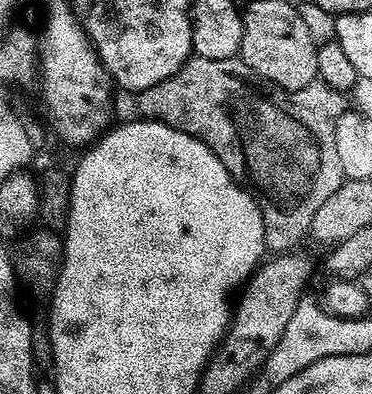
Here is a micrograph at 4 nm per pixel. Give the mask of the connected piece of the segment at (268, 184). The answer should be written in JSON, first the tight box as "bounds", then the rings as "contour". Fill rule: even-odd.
{"bounds":[137,56,348,252],"contour":[[[191,56],[186,59],[184,65],[180,67],[172,76],[168,76],[168,80],[164,80],[160,84],[152,84],[152,88],[144,88],[137,91],[138,110],[143,119],[153,120],[155,122],[163,122],[177,130],[183,130],[186,134],[192,134],[199,138],[200,141],[206,143],[206,147],[216,155],[224,164],[224,168],[228,168],[228,172],[234,177],[242,189],[247,190],[256,200],[256,204],[260,208],[260,216],[264,220],[264,236],[266,237],[266,248],[270,252],[290,252],[295,249],[294,246],[303,237],[307,237],[310,231],[310,224],[313,216],[319,211],[320,206],[324,204],[324,200],[328,196],[332,196],[334,192],[343,184],[344,175],[342,165],[340,164],[340,155],[336,153],[336,124],[340,120],[340,116],[345,114],[348,109],[346,103],[347,95],[341,90],[333,90],[328,84],[324,84],[321,80],[315,80],[304,88],[299,90],[291,90],[283,92],[277,88],[267,88],[259,82],[255,75],[250,73],[249,68],[241,57],[229,58],[228,60],[208,60]]]}

